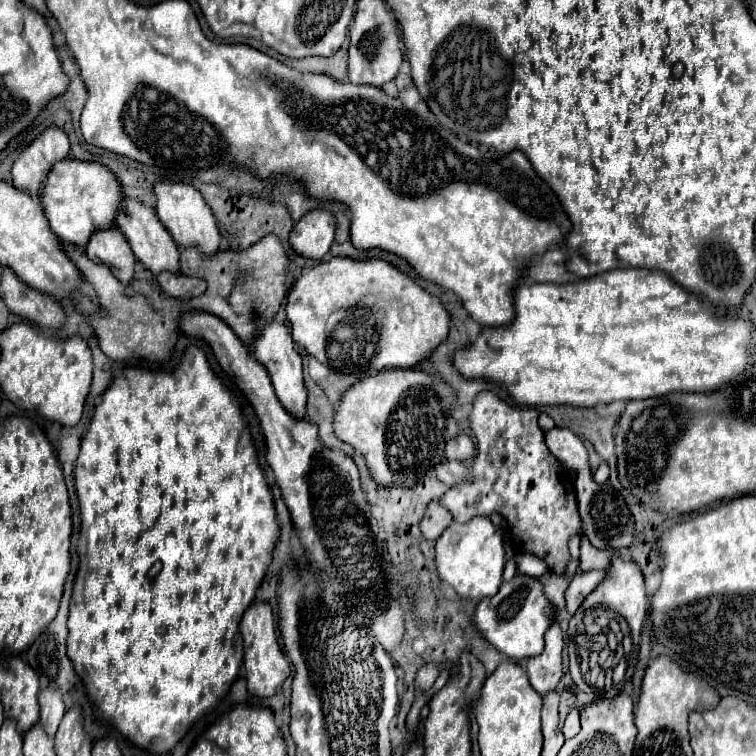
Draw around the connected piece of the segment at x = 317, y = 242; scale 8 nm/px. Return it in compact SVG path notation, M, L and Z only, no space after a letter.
M324 209L306 213L290 231L290 247L306 259L322 259L334 241L336 219Z

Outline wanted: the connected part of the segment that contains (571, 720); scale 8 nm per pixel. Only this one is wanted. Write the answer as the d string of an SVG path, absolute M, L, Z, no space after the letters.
M573 709L567 715L561 729L565 739L570 739L578 734L580 730L579 710Z

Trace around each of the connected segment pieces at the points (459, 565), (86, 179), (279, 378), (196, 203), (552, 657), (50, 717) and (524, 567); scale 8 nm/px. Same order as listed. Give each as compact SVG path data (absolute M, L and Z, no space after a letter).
M476 517L468 523L452 523L436 541L436 569L440 581L448 583L464 599L492 597L500 589L504 571L502 531L488 519Z
M78 159L56 163L54 169L48 173L40 193L40 201L52 225L52 231L64 243L72 243L76 247L84 247L96 231L114 227L124 199L124 189L118 177L108 167L104 167L102 163Z
M270 321L268 325L262 325L258 323L262 329L252 345L252 351L254 351L254 357L266 367L268 375L270 375L270 381L272 381L272 387L276 391L276 397L278 401L290 411L292 417L306 417L306 399L308 399L308 391L306 391L306 385L304 385L304 379L302 379L302 357L298 351L294 351L294 341L288 333L288 327L284 323L278 323L278 321Z
M158 183L154 185L156 193L156 213L162 221L162 225L172 233L178 247L200 247L204 255L216 255L220 251L222 233L216 223L216 217L212 209L202 199L200 191L186 183Z
M552 623L546 635L546 647L538 657L528 659L528 677L530 685L544 697L552 689L556 689L562 677L562 647L564 637L560 623Z
M48 687L48 689L40 691L38 703L40 703L40 725L44 727L48 737L54 737L56 729L60 725L60 719L64 717L62 695L56 689Z
M516 555L516 565L518 565L518 573L522 575L532 575L532 577L540 577L548 571L546 563L540 557L532 557L532 555Z

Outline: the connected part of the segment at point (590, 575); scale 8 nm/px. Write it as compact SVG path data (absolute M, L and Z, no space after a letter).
M588 571L588 573L578 573L570 581L564 599L566 599L566 611L574 615L574 611L580 607L580 603L586 599L586 595L604 579L606 571Z

